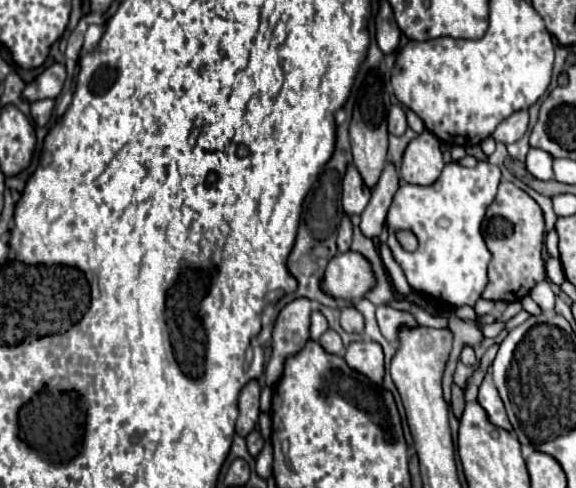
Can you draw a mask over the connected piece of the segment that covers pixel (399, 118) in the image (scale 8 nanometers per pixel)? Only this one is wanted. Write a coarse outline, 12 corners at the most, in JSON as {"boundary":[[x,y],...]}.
{"boundary":[[401,106],[389,110],[389,132],[405,134],[407,120]]}

